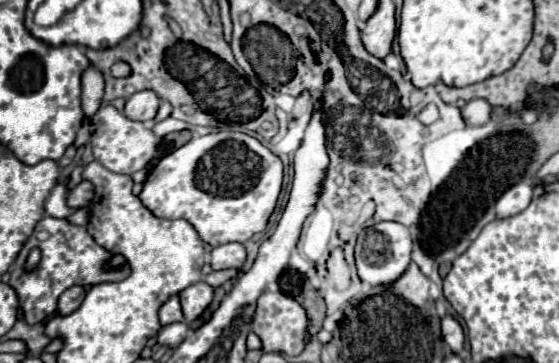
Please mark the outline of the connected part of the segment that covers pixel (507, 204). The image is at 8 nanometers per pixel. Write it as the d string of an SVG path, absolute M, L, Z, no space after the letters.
M518 182L512 188L508 188L496 202L496 216L508 218L526 210L532 200L532 188L534 186L528 182Z

